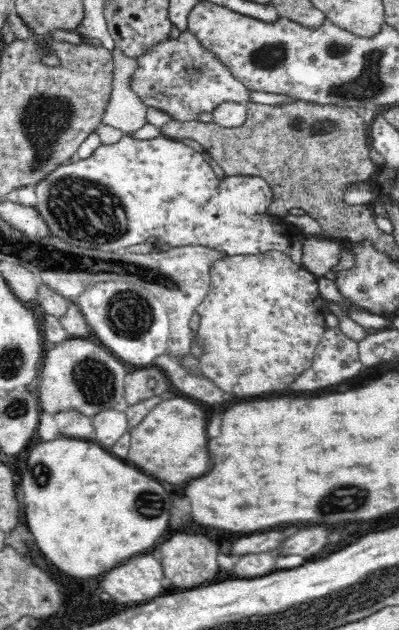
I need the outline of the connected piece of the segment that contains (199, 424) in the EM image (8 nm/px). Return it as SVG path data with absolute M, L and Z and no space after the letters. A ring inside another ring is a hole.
M178 395L173 400L161 401L139 426L131 430L133 444L129 450L129 460L143 472L171 484L203 476L211 468L205 422L203 410L196 403L186 400L186 396Z

